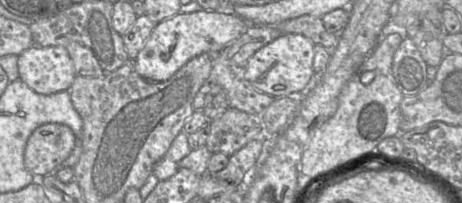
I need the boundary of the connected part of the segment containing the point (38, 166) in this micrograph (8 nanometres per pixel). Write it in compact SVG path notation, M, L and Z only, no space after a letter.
M46 123L36 128L30 135L24 163L36 178L56 173L75 146L75 134L66 124Z

